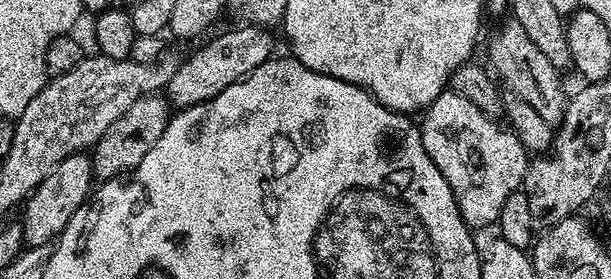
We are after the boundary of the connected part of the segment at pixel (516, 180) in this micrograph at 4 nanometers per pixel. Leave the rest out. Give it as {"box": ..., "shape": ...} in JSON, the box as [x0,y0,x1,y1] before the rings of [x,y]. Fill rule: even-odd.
{"box":[419,92,530,227],"shape":[[[445,92],[437,96],[423,111],[424,122],[419,123],[422,136],[422,148],[426,148],[426,156],[434,160],[438,172],[446,176],[446,184],[454,192],[454,200],[462,212],[462,220],[467,226],[495,227],[500,220],[500,206],[504,197],[510,192],[521,189],[524,185],[526,168],[530,161],[530,151],[518,140],[518,136],[510,128],[499,126],[496,120],[483,114],[461,94]]]}

